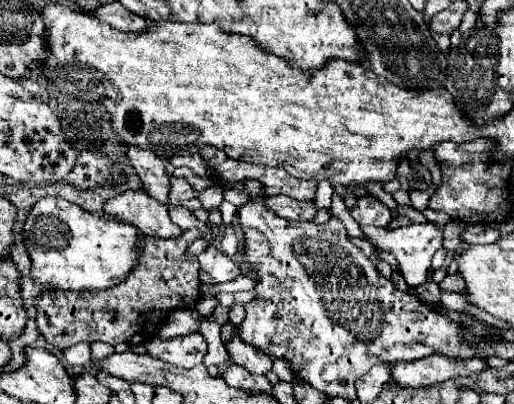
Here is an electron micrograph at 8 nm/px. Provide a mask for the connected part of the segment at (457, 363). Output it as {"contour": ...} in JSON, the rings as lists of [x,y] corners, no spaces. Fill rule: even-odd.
{"contour":[[[430,355],[416,361],[400,361],[392,365],[392,377],[404,387],[424,387],[454,377],[466,377],[488,369],[488,361],[482,357],[452,359],[446,355]]]}

